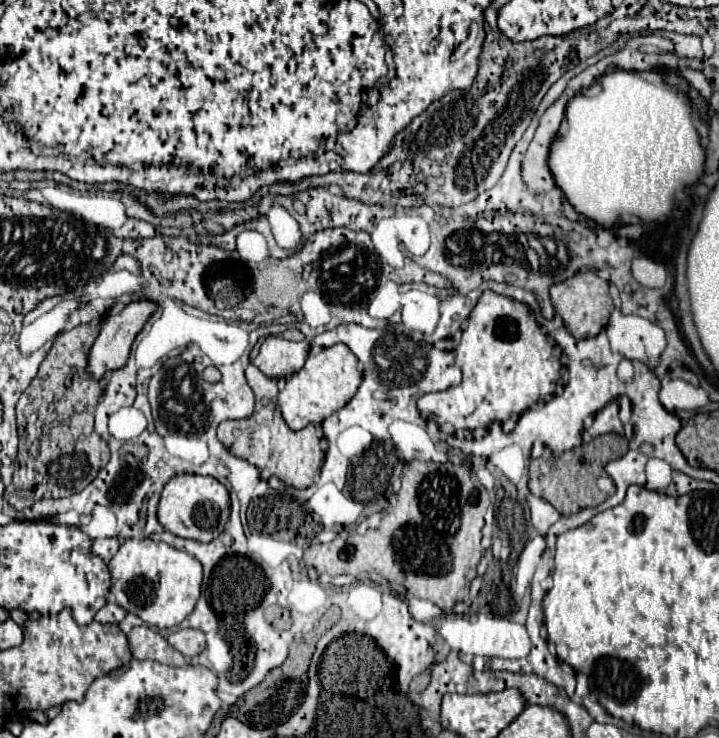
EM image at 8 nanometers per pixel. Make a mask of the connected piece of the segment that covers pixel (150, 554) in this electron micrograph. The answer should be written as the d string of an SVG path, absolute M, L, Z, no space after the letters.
M152 538L126 540L108 562L112 578L112 596L126 612L142 618L148 626L172 628L178 626L196 606L202 584L202 564L164 542Z

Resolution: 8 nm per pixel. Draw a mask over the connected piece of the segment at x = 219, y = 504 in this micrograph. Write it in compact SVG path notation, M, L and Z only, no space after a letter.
M178 474L164 484L158 504L158 522L164 526L164 530L172 532L174 536L198 542L210 542L224 530L228 516L230 516L230 496L226 486L222 486L216 478Z

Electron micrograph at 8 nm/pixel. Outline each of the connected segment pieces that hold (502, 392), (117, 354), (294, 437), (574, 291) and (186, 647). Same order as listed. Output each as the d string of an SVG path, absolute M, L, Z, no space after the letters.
M484 290L480 296L454 352L462 370L462 384L444 392L424 394L418 400L418 410L424 418L452 424L456 430L476 430L492 422L504 422L512 414L522 414L536 406L540 398L552 396L560 380L559 359L540 332L530 308L492 290Z
M138 300L138 302L132 302L132 304L124 306L118 314L108 316L108 320L102 324L100 334L98 334L98 338L92 344L90 354L88 354L88 374L94 380L102 380L106 376L106 372L118 370L126 364L128 354L130 354L130 346L132 346L136 334L142 330L142 326L154 314L154 310L156 310L156 304L152 304L148 300Z
M248 364L246 368L246 380L256 396L256 408L254 414L244 420L228 420L220 422L218 426L218 440L234 454L236 458L244 458L246 462L252 462L260 470L270 470L272 476L280 478L284 484L294 488L308 488L314 484L316 474L320 472L322 456L320 456L320 438L316 432L316 426L308 426L306 432L294 432L286 426L280 408L276 404L278 386L276 380L264 376L256 366Z
M582 270L572 278L560 284L554 284L550 290L550 298L552 298L554 310L562 316L564 326L570 330L574 338L592 338L600 334L606 328L608 318L614 310L612 296L608 292L608 282L602 280L594 270Z
M184 628L184 630L176 630L168 636L168 644L172 648L176 648L180 654L184 654L186 658L192 658L196 654L200 654L206 646L206 638L200 630L194 628Z

